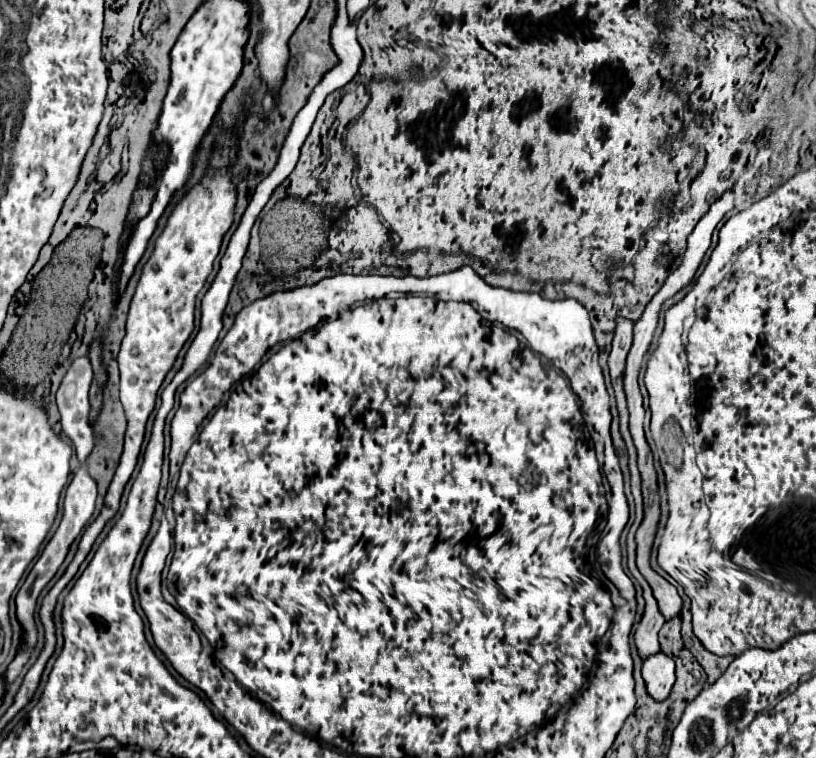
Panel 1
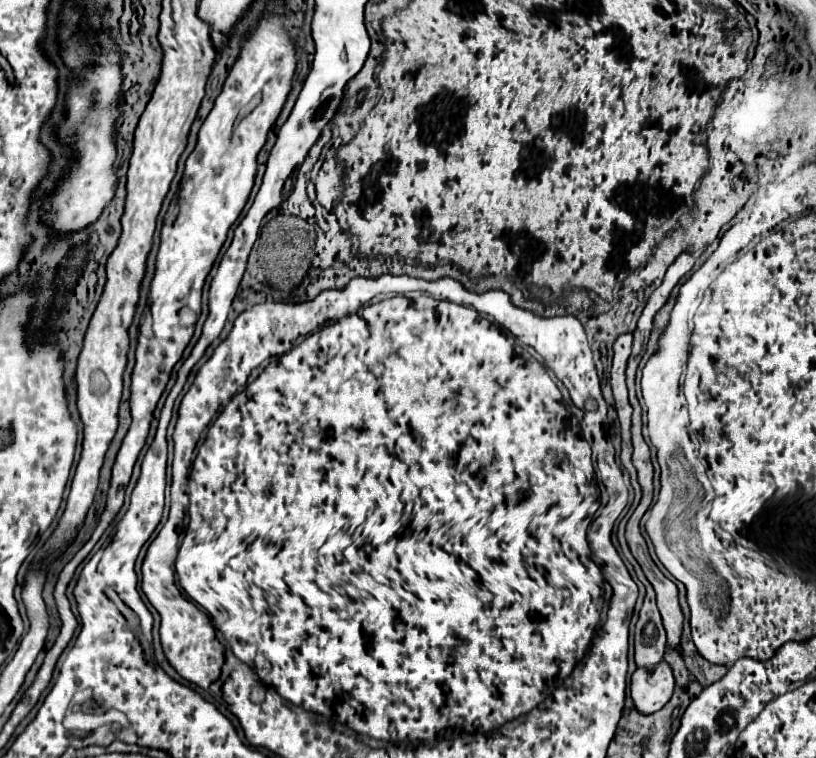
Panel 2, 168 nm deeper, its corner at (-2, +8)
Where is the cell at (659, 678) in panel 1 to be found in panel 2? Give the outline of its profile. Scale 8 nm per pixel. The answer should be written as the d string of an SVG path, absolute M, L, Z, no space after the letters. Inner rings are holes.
M663 661L655 673L643 673L643 669L637 669L631 677L629 693L633 699L635 709L641 715L651 715L659 711L673 695L673 673L671 667Z

